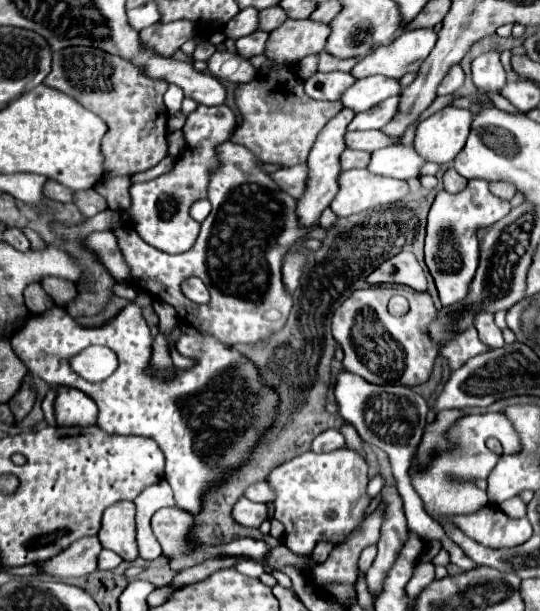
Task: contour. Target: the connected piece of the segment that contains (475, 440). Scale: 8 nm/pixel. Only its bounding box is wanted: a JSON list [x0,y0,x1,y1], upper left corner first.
[410,414,522,518]

